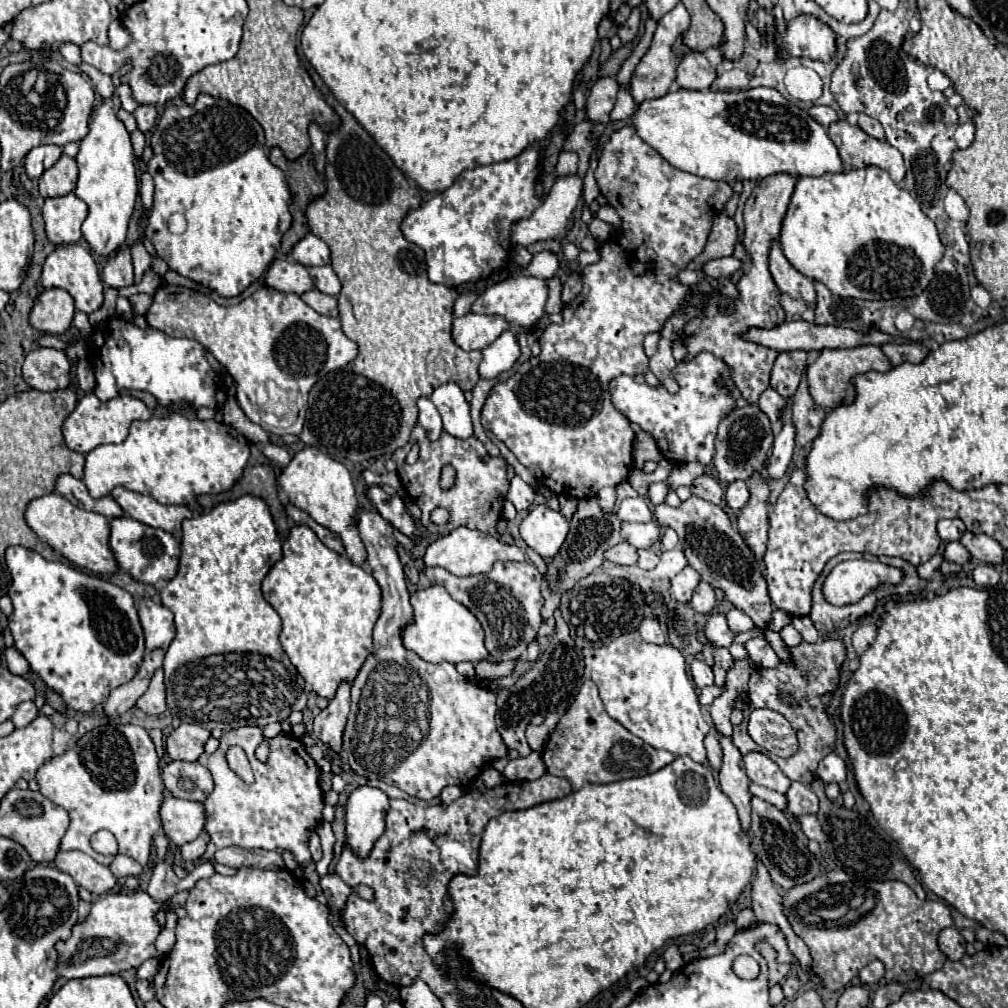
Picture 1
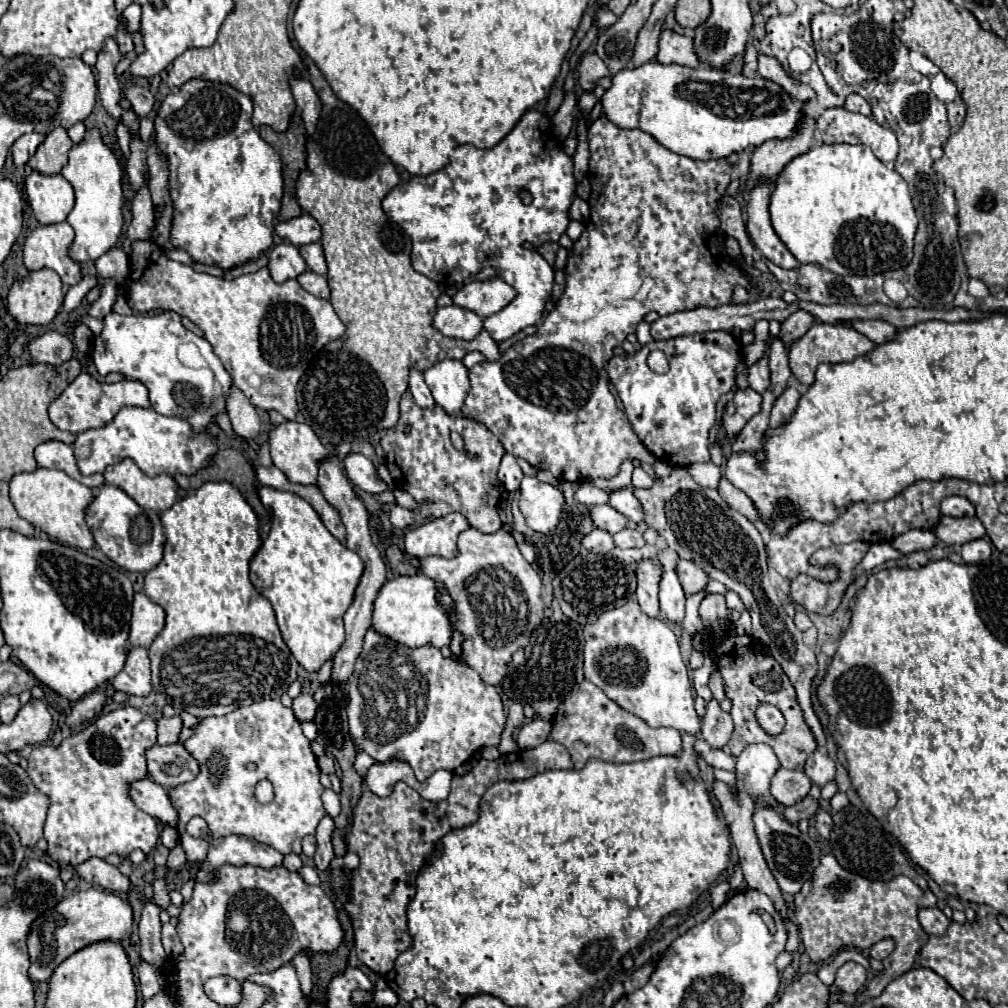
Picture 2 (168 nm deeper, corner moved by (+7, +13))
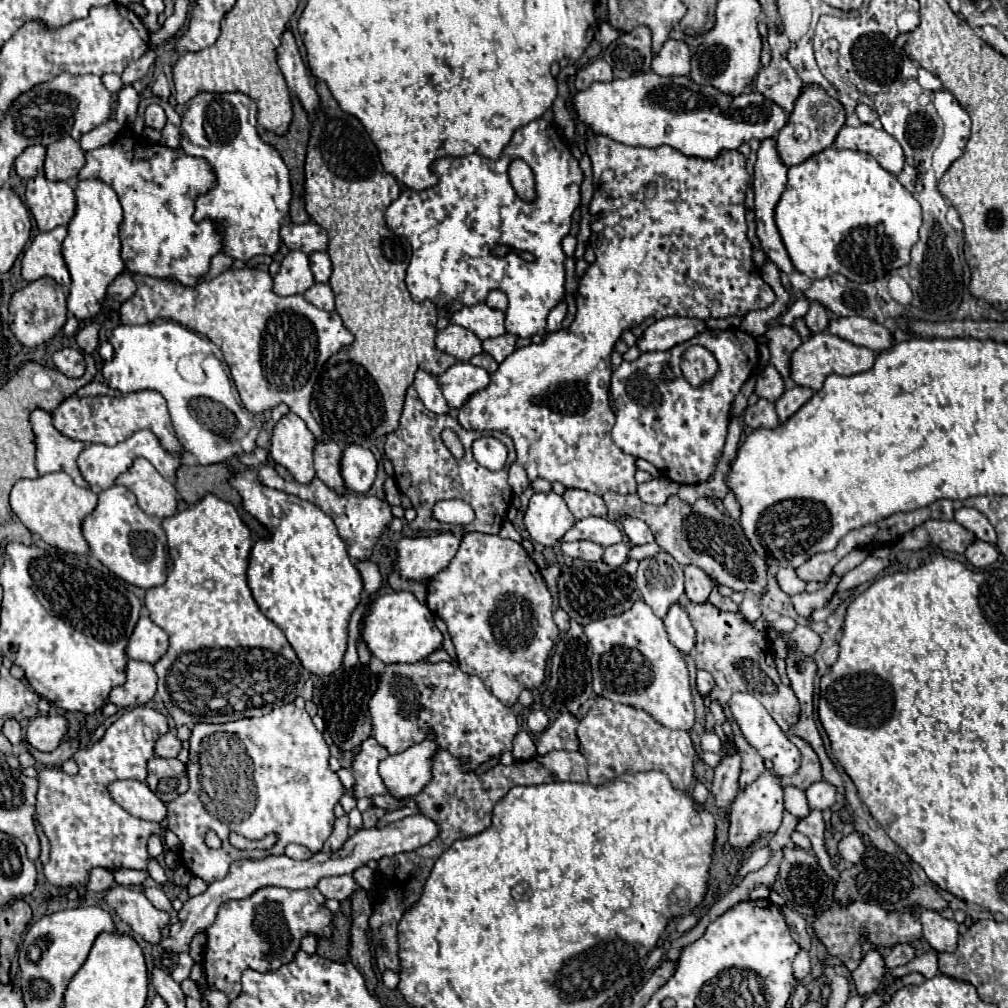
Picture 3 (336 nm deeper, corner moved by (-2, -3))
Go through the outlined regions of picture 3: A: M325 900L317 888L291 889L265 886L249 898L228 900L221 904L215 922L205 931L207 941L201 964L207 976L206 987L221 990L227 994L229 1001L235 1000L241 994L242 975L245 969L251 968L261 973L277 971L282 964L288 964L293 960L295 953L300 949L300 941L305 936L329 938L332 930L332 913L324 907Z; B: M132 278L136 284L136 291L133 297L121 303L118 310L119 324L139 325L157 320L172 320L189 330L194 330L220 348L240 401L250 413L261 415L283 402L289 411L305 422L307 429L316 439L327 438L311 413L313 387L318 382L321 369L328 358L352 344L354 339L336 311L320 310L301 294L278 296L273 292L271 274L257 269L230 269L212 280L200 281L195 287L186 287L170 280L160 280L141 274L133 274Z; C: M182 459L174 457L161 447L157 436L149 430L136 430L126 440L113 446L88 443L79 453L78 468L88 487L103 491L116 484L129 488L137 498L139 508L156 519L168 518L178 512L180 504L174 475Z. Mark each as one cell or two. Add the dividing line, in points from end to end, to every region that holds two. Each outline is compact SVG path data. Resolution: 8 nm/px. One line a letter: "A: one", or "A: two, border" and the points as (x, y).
A: one
B: one
C: two, border (172, 480), (161, 474), (143, 456), (138, 456), (115, 479), (116, 482)

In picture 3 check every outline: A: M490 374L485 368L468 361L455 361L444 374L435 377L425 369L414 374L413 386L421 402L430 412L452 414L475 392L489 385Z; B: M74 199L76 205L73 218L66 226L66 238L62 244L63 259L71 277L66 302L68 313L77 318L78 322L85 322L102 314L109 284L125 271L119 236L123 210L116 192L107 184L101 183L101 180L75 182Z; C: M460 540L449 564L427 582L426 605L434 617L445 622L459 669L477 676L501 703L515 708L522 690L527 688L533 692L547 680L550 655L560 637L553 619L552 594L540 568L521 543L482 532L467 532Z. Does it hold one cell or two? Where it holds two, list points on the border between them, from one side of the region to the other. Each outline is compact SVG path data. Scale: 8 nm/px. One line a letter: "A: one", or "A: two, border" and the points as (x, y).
A: two, border (438, 377), (438, 386), (442, 391), (442, 395), (453, 410)
B: one
C: one

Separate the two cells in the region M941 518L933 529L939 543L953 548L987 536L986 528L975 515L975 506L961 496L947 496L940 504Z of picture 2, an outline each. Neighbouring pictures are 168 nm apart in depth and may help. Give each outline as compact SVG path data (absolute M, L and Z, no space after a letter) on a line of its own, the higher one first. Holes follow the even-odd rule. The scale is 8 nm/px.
M947 496L940 504L941 516L961 517L975 515L975 506L961 496Z
M977 515L950 517L941 516L938 526L933 529L939 543L953 548L987 536L986 528Z

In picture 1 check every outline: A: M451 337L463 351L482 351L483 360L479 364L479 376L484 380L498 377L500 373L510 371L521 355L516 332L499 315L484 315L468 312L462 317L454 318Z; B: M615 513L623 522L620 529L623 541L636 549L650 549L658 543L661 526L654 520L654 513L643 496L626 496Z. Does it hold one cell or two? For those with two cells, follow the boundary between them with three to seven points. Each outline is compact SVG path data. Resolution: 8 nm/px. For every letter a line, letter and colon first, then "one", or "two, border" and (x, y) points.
A: two, border (509, 330), (506, 329), (493, 342), (481, 350)
B: two, border (654, 521), (644, 523), (623, 522)

